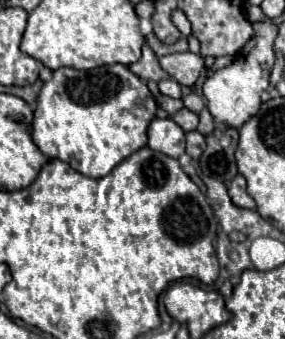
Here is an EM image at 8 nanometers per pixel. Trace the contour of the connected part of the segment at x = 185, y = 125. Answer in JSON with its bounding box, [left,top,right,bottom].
[172,109,198,131]

